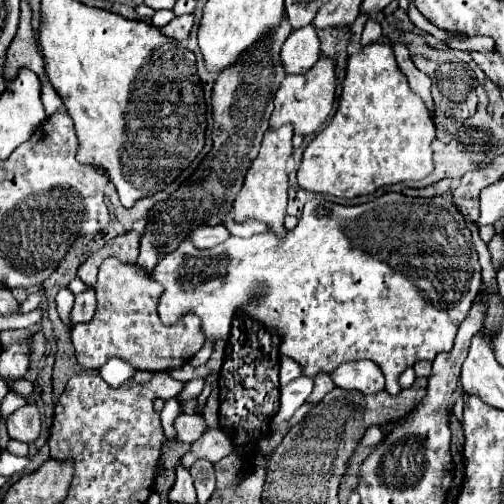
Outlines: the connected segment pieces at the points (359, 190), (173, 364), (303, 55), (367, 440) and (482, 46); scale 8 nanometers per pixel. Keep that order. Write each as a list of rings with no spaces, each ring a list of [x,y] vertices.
[[[373,42],[363,46],[357,54],[349,56],[339,108],[331,118],[331,122],[307,146],[301,166],[297,170],[297,180],[299,186],[307,192],[331,194],[339,198],[355,198],[361,194],[371,194],[381,186],[405,180],[421,180],[433,170],[431,162],[433,138],[435,138],[435,124],[429,112],[425,110],[421,98],[417,98],[407,86],[407,78],[395,62],[393,48],[385,42]]]
[[[107,258],[99,268],[97,312],[85,324],[75,324],[71,330],[71,342],[75,346],[77,362],[83,370],[99,370],[109,358],[121,358],[135,370],[165,372],[187,364],[203,346],[201,326],[195,314],[187,314],[177,326],[165,326],[157,318],[157,298],[161,286],[147,278],[145,270],[137,270],[135,264],[117,262]]]
[[[313,26],[291,32],[281,48],[281,62],[285,74],[307,74],[309,68],[319,60],[319,56],[319,38]]]
[[[371,426],[371,428],[365,430],[364,436],[361,438],[361,442],[359,442],[359,446],[367,446],[367,448],[371,448],[371,446],[375,446],[375,444],[379,442],[381,436],[383,436],[381,428],[379,428],[379,426]]]
[[[476,36],[467,38],[466,41],[447,40],[446,44],[455,49],[462,50],[479,50],[483,53],[488,53],[494,49],[495,43],[491,37]]]

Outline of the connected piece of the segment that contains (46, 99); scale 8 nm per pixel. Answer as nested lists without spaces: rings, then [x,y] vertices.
[[[43,84],[41,98],[43,98],[43,106],[45,106],[45,110],[47,110],[47,114],[49,114],[49,116],[51,116],[51,114],[55,114],[57,110],[61,110],[61,106],[63,106],[61,98],[57,96],[57,92],[53,90],[53,86],[51,86],[51,84]]]

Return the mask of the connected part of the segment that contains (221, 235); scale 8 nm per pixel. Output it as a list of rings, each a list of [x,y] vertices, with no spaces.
[[[223,224],[203,226],[203,228],[193,230],[193,234],[189,234],[189,238],[191,238],[195,248],[213,248],[213,246],[225,242],[229,236],[231,234],[229,234],[229,230]]]

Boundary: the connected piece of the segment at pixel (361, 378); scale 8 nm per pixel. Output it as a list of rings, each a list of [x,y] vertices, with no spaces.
[[[373,360],[345,362],[333,370],[333,380],[341,388],[361,390],[365,394],[377,394],[385,390],[385,374]]]

